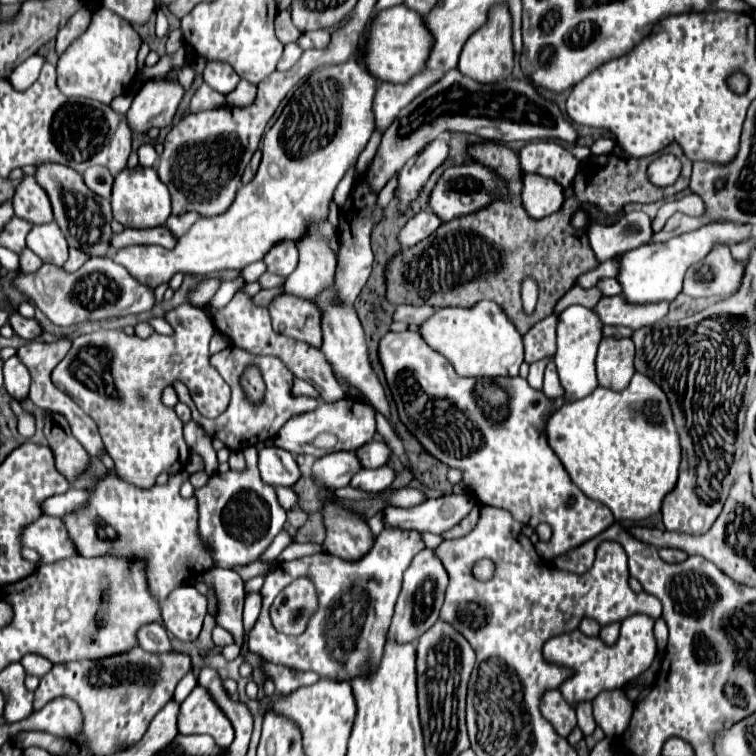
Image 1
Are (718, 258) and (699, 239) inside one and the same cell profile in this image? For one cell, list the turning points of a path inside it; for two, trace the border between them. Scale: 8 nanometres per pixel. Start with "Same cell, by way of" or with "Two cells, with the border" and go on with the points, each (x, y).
Two cells, with the border (681, 292), (684, 276), (690, 266), (703, 260), (715, 247), (729, 247)

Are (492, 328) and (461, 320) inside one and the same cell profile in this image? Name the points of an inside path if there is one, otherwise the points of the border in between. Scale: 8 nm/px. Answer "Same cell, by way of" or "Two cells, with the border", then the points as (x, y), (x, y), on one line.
Same cell, by way of (474, 321)

